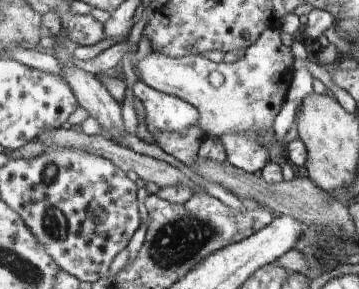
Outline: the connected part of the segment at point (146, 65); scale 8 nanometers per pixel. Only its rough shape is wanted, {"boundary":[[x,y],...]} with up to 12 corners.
{"boundary":[[268,27],[237,62],[146,53],[141,81],[185,99],[210,138],[274,124],[295,74]]}

